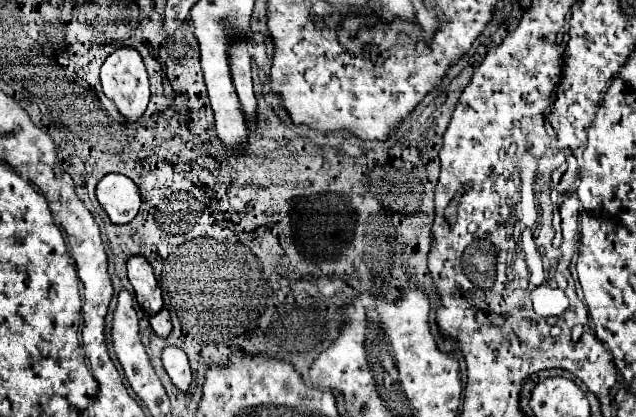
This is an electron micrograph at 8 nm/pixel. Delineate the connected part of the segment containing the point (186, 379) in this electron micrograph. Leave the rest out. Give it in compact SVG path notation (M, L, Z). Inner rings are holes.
M165 348L161 354L163 366L171 378L171 382L175 384L177 390L187 392L189 384L191 384L191 370L189 370L189 362L187 362L187 354L181 348Z

